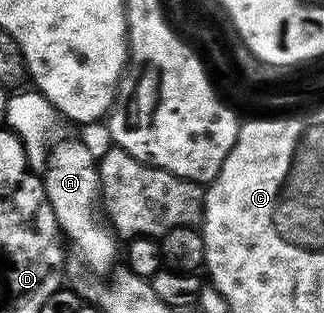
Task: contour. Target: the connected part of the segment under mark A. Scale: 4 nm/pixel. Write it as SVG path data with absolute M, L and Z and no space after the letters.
M61 141L48 150L43 180L51 211L55 211L64 240L77 248L78 255L90 265L86 266L94 274L101 275L118 264L119 241L112 228L99 216L101 181L97 175L98 164L95 153L93 157L92 151L83 142Z

